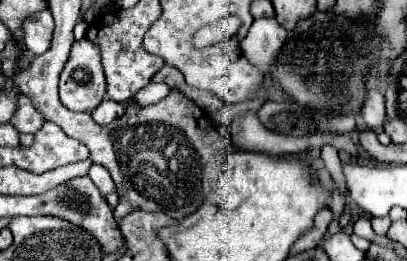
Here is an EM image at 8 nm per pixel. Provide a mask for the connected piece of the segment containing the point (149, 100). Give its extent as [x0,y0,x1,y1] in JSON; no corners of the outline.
[132,82,172,106]

